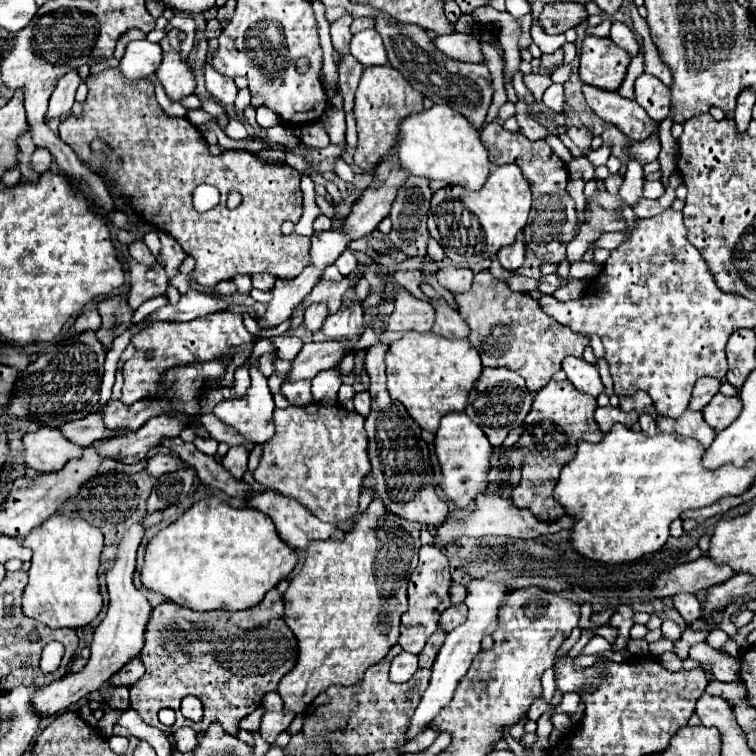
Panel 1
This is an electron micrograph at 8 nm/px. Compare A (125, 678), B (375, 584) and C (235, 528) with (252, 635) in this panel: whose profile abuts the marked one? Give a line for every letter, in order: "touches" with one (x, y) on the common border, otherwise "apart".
A: touches (144, 671)
B: touches (295, 639)
C: touches (219, 609)

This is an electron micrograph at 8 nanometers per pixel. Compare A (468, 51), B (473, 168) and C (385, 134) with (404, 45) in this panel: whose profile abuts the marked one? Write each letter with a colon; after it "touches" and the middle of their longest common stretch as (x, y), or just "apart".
A: touches (453, 58)
B: touches (459, 113)
C: touches (406, 79)

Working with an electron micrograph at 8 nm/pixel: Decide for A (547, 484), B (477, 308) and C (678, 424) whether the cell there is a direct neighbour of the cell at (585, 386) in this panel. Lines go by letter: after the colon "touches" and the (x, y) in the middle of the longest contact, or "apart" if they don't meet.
A: touches (580, 391)
B: touches (570, 355)
C: apart

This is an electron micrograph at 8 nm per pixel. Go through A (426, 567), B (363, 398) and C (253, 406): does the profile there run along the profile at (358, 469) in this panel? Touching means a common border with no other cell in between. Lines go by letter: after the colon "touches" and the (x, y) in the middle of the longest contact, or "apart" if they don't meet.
A: apart
B: touches (358, 413)
C: touches (274, 425)

